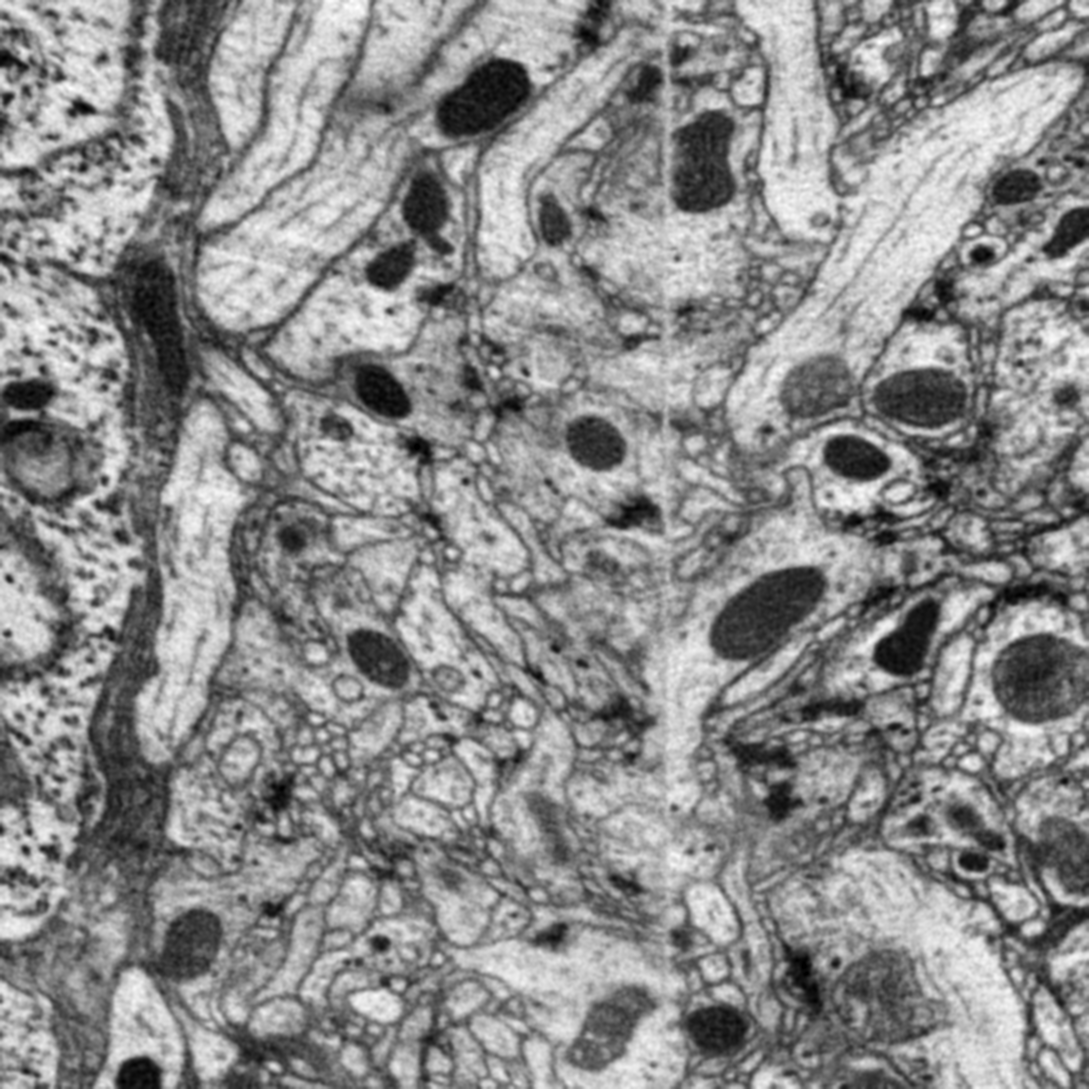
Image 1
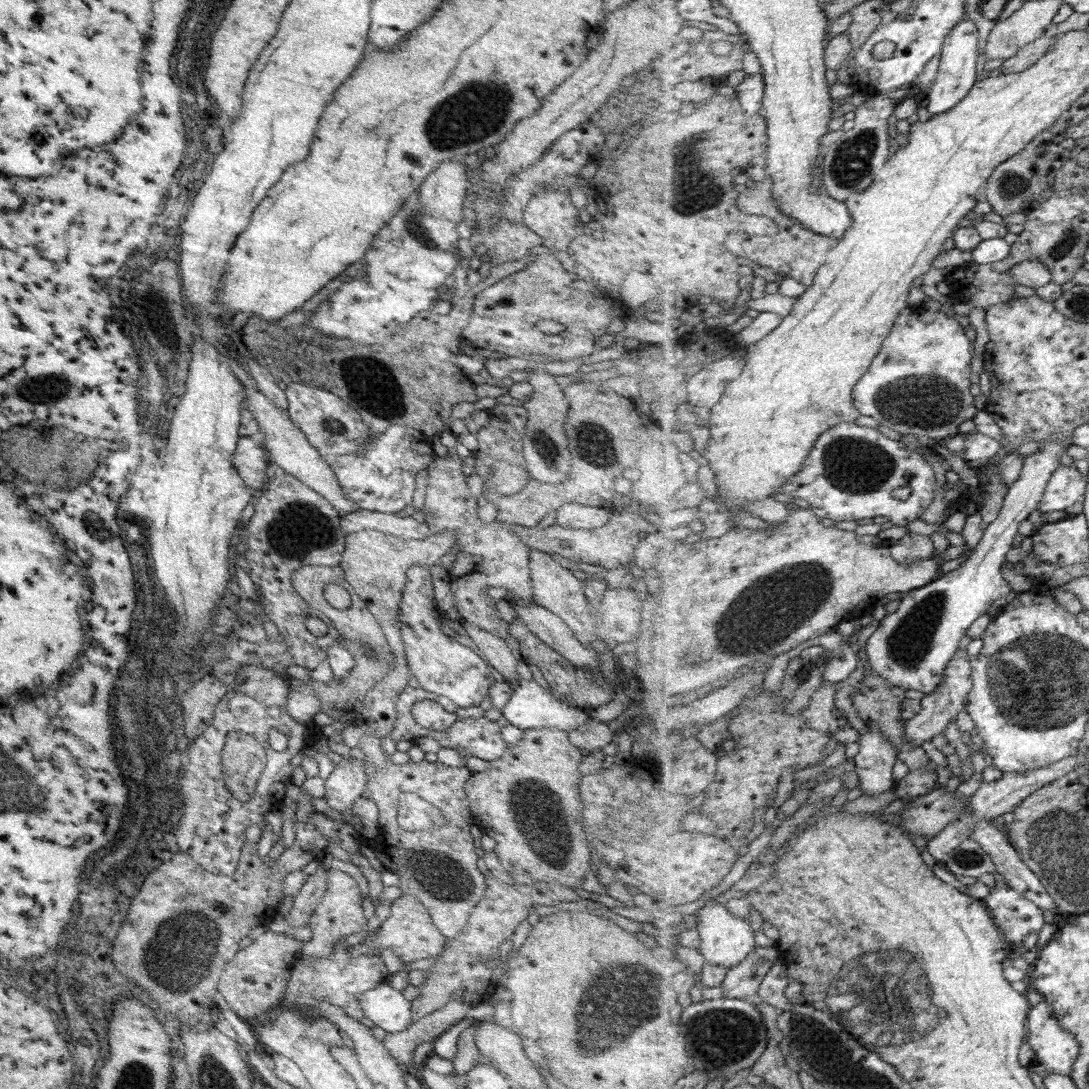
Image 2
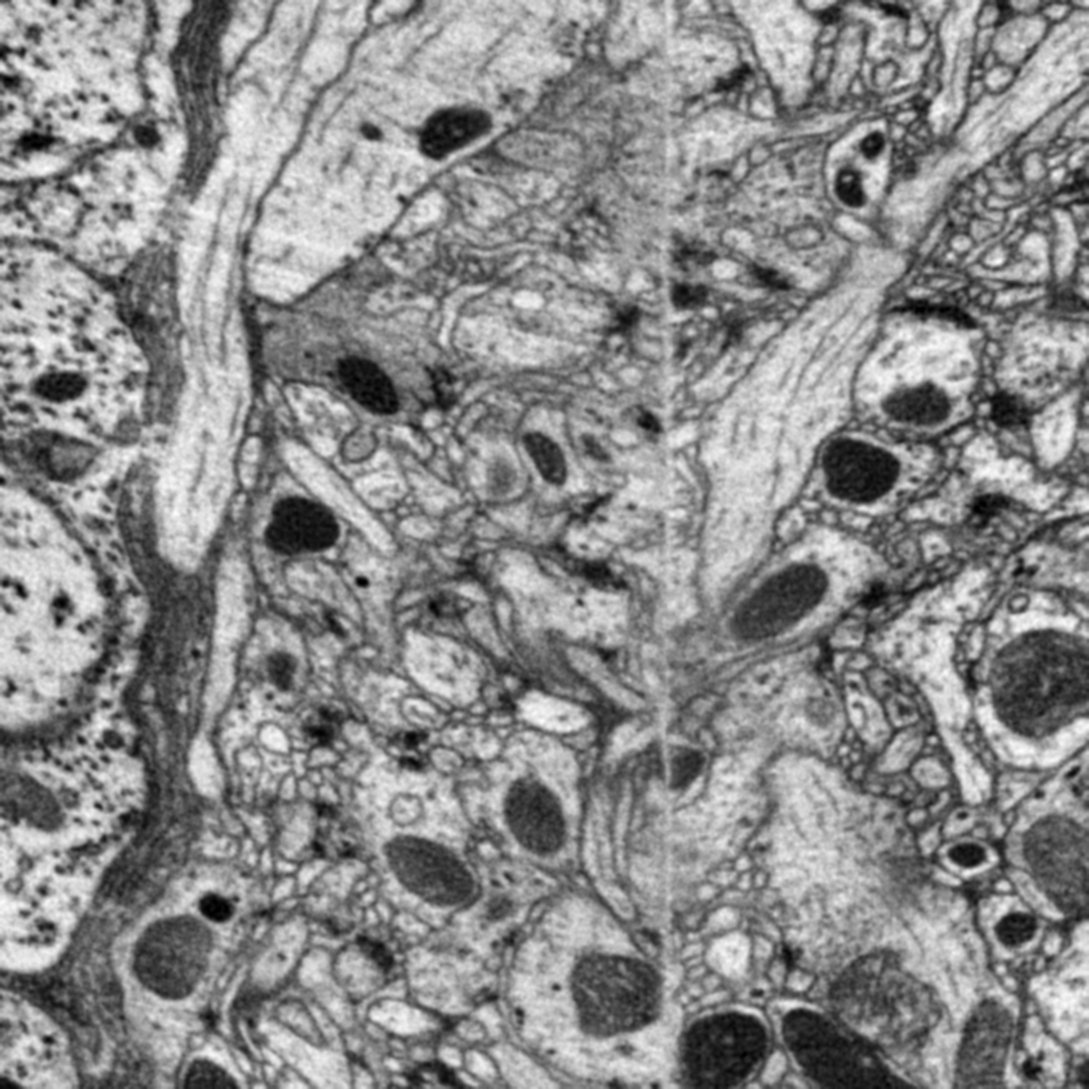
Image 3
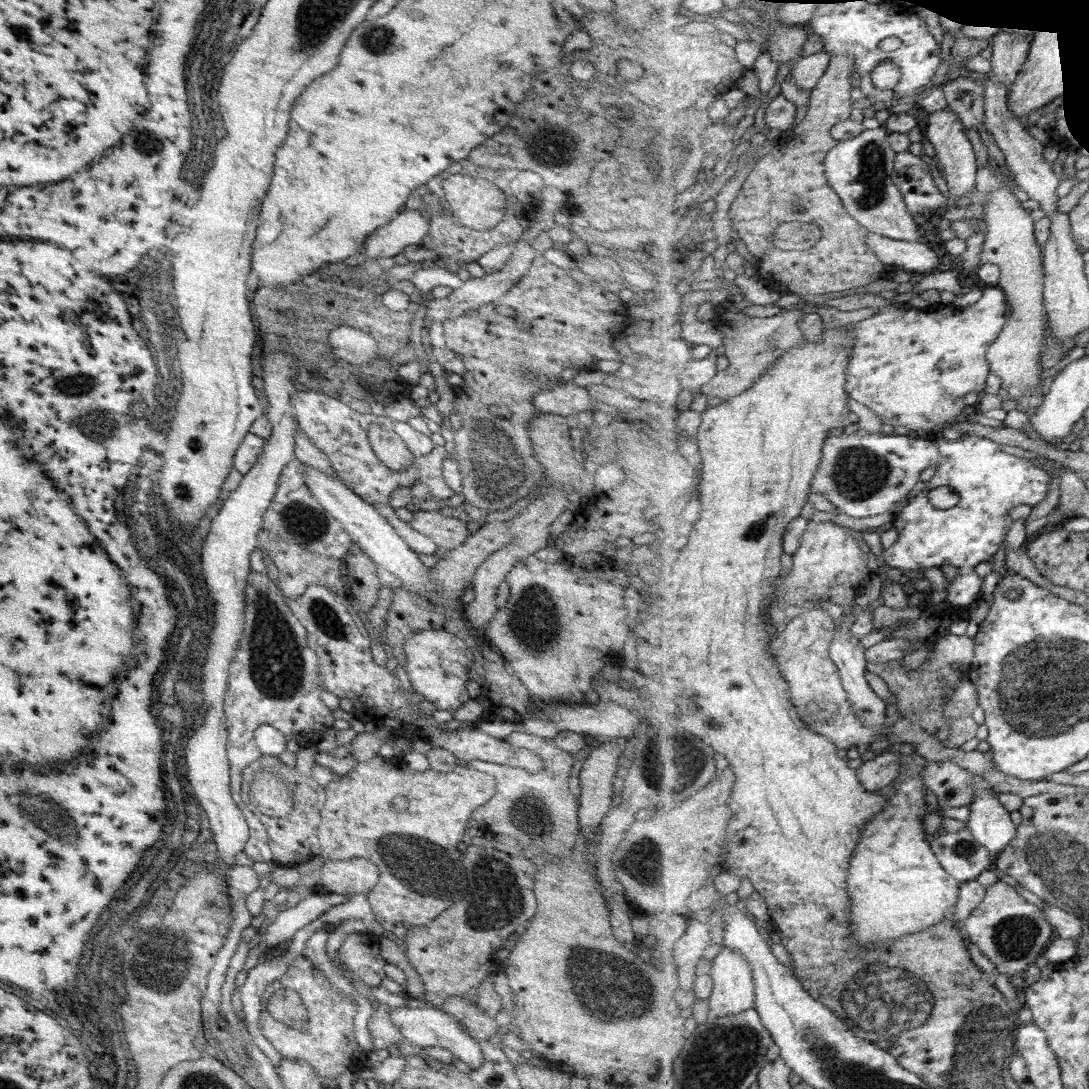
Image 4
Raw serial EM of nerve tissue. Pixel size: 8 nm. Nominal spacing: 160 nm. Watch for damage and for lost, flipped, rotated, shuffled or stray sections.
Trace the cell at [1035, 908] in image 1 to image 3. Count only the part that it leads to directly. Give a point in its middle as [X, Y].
[1014, 930]

